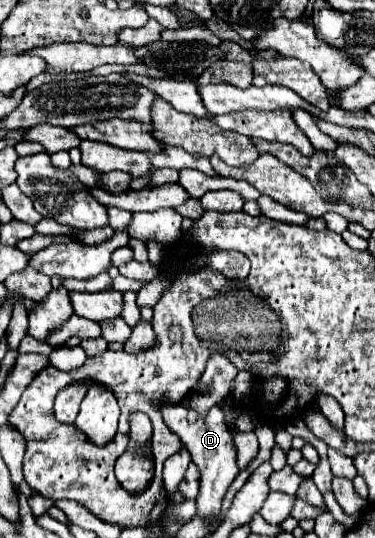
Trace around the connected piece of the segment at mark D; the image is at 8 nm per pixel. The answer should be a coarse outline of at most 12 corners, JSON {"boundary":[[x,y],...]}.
{"boundary":[[169,404],[163,420],[201,472],[197,514],[219,514],[239,474],[233,432],[219,408],[187,422]]}

